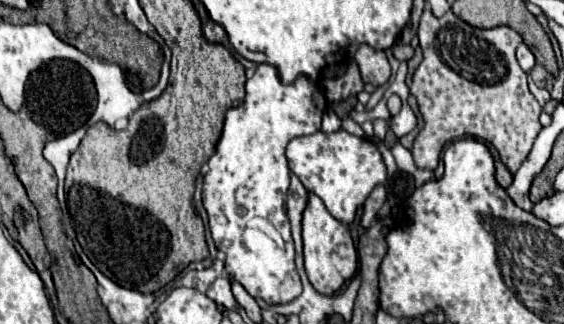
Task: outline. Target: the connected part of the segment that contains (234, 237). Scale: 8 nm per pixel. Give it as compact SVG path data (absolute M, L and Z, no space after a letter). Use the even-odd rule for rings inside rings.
M258 64L254 76L246 82L244 104L228 110L216 154L208 160L210 172L204 176L202 198L214 244L226 254L228 276L238 280L250 296L260 296L266 304L286 304L302 292L284 208L290 184L284 152L292 138L320 130L324 110L326 98L308 76L302 74L292 84L284 84L272 64ZM262 222L278 230L282 242L270 238L268 230L262 230Z

